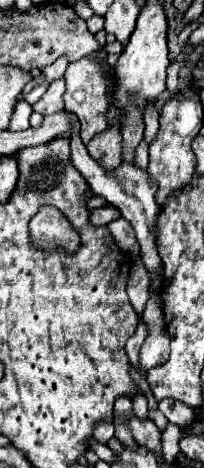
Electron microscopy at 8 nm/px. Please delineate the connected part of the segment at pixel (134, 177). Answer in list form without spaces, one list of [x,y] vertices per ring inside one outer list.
[[[71,114],[73,126],[71,126],[71,160],[75,164],[75,168],[83,174],[83,178],[87,180],[89,188],[93,194],[103,196],[111,206],[115,206],[121,216],[133,226],[139,246],[141,246],[141,258],[147,266],[147,270],[155,270],[161,264],[161,258],[157,254],[157,246],[155,246],[155,236],[153,236],[153,224],[155,224],[155,216],[159,212],[159,206],[155,202],[155,182],[151,182],[149,172],[137,168],[133,162],[121,162],[115,170],[107,170],[103,168],[95,158],[89,156],[85,144],[79,138],[79,124],[77,124],[77,116]]]

